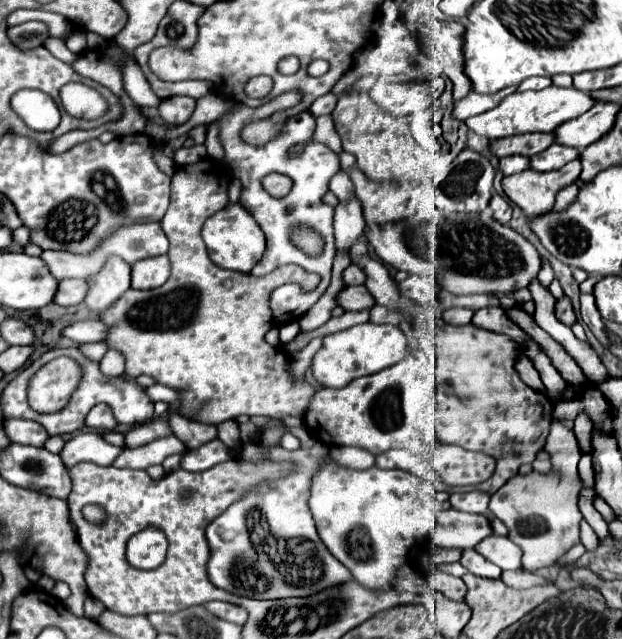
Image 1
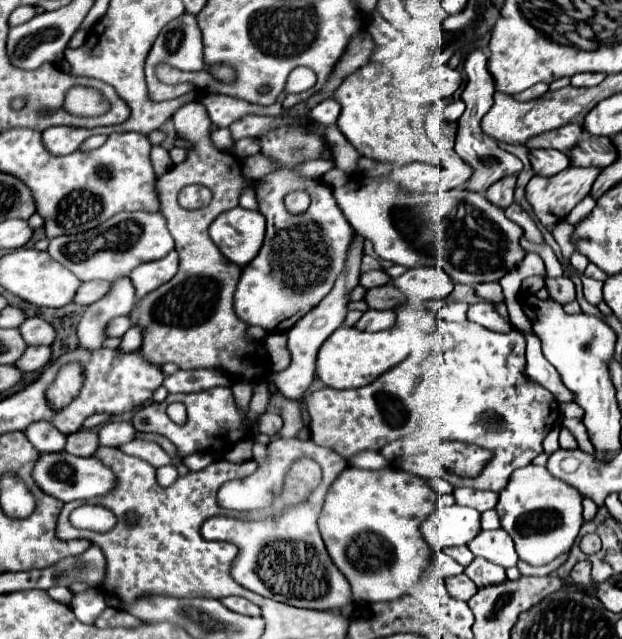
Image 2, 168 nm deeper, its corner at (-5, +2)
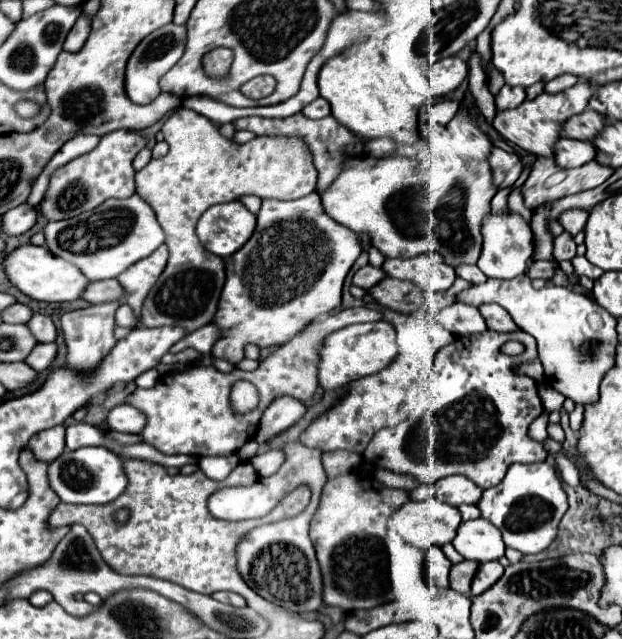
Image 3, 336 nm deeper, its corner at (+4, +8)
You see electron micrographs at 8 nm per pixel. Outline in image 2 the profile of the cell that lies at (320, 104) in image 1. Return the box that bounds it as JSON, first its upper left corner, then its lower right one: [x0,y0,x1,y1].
[309,99,341,125]

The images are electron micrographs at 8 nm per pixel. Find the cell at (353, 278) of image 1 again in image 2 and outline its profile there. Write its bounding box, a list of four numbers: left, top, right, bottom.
[359,269,391,289]

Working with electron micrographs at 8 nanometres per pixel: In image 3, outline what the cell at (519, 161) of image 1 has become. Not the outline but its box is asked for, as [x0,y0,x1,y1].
[554,139,596,167]

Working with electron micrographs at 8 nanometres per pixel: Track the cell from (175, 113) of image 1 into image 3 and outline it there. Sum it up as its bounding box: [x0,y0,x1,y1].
[136,107,318,333]

